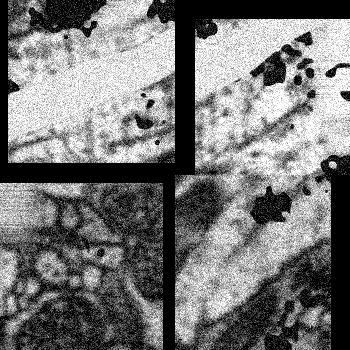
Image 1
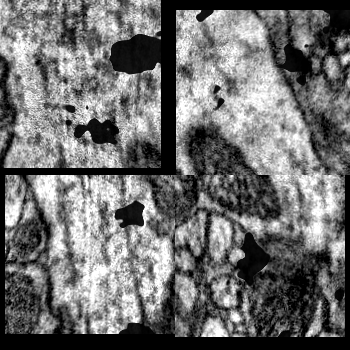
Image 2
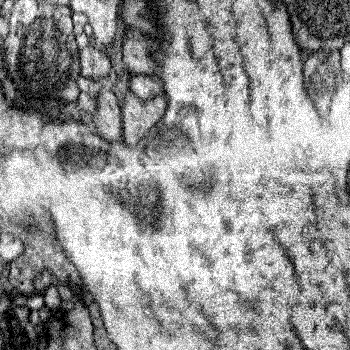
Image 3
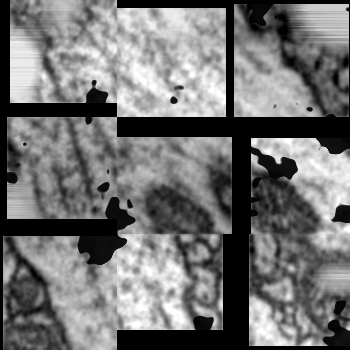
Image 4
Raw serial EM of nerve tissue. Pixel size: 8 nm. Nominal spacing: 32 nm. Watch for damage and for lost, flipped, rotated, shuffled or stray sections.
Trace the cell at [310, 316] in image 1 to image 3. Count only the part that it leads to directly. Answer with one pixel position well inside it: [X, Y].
[51, 296]

